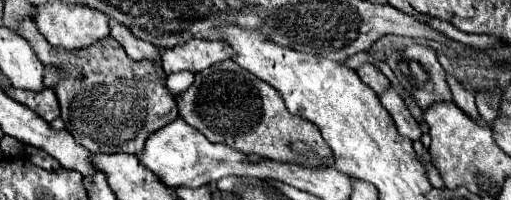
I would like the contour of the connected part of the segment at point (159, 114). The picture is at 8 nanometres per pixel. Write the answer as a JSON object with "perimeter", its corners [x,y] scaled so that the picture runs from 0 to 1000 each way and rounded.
{"perimeter":[[[63,95],[43,105],[39,175],[63,225],[74,295],[94,325],[121,355],[121,395],[102,435],[121,545],[121,605],[129,615],[129,655],[145,675],[145,695],[164,725],[180,765],[262,765],[274,775],[282,755],[282,715],[294,665],[309,655],[313,635],[337,615],[348,585],[348,535],[341,525],[341,485],[325,445],[309,385],[301,385],[301,335],[294,305],[258,305],[239,225],[223,205],[219,185],[207,185],[192,205],[188,225],[176,225],[168,245],[114,245],[102,235],[70,145]]]}

